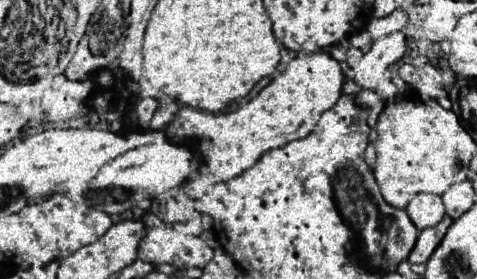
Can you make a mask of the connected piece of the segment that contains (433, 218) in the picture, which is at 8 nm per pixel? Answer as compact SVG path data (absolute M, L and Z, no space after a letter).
M420 192L420 196L414 196L414 200L406 208L410 220L418 230L424 230L428 226L434 226L444 216L444 204L440 196L430 192Z

